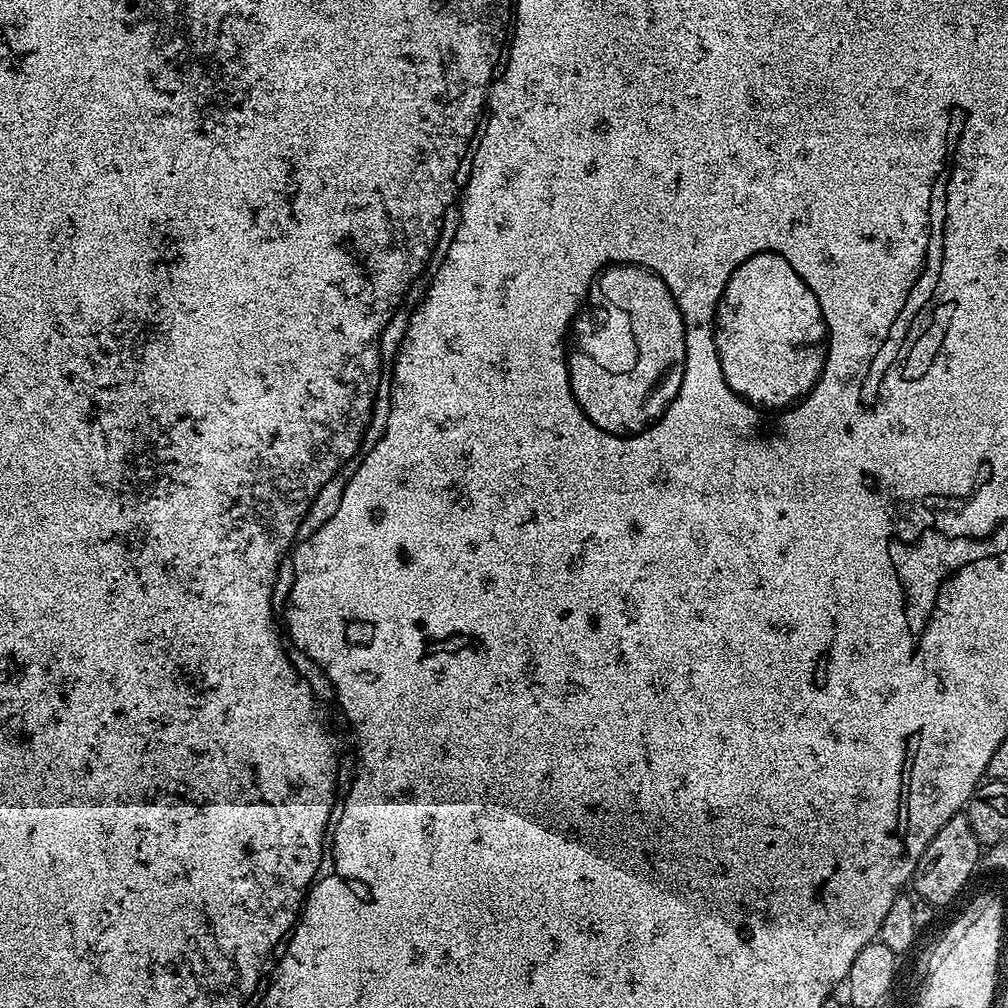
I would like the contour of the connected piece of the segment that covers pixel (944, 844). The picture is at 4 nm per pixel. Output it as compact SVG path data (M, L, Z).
M962 814L952 816L934 838L930 846L922 850L922 858L916 867L914 885L921 901L926 904L943 906L948 904L968 884L968 879L976 872L976 863L982 860L982 845L974 834L967 817Z

